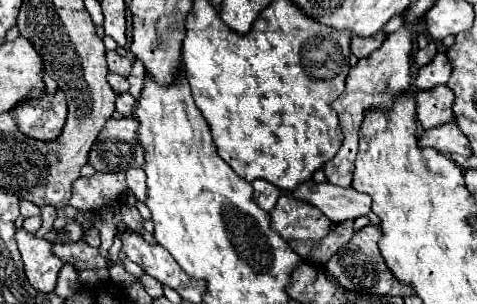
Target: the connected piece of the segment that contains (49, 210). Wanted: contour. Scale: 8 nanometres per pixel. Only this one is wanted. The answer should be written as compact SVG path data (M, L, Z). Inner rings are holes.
M49 205L41 207L41 217L43 217L43 225L41 225L41 229L35 233L37 237L43 237L47 231L51 231L51 229L53 229L53 221L55 221L55 209L53 209L53 207L49 207Z

